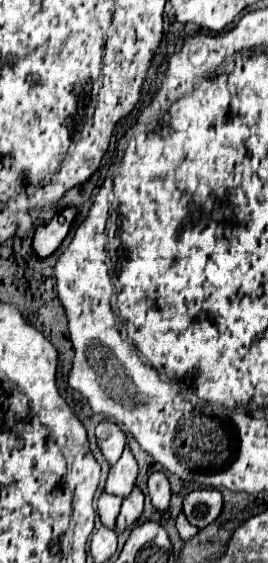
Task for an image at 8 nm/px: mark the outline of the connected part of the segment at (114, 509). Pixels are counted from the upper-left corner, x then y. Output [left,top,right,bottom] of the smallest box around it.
[98,493,122,529]

